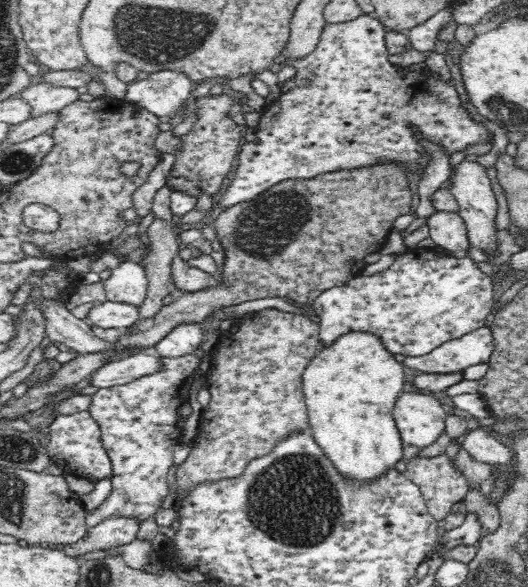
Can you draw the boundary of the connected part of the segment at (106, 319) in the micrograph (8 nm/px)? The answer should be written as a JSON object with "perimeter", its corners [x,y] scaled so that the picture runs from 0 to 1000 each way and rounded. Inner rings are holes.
{"perimeter":[[[201,513],[180,516],[167,532],[161,549],[195,560],[227,559],[237,562],[265,545],[265,523]]]}

